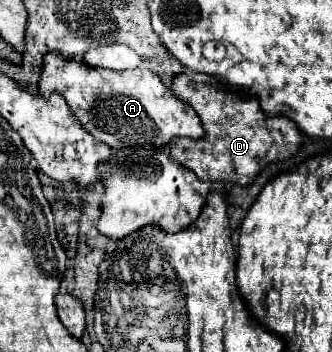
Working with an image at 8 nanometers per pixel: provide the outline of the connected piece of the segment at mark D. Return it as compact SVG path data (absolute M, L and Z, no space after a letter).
M196 71L176 75L172 91L198 113L206 135L198 141L184 137L174 141L170 159L192 169L202 181L230 181L234 175L234 185L250 185L270 163L292 159L302 145L302 135L294 121L288 117L266 117L258 101L242 101L238 95L230 95L210 75Z

